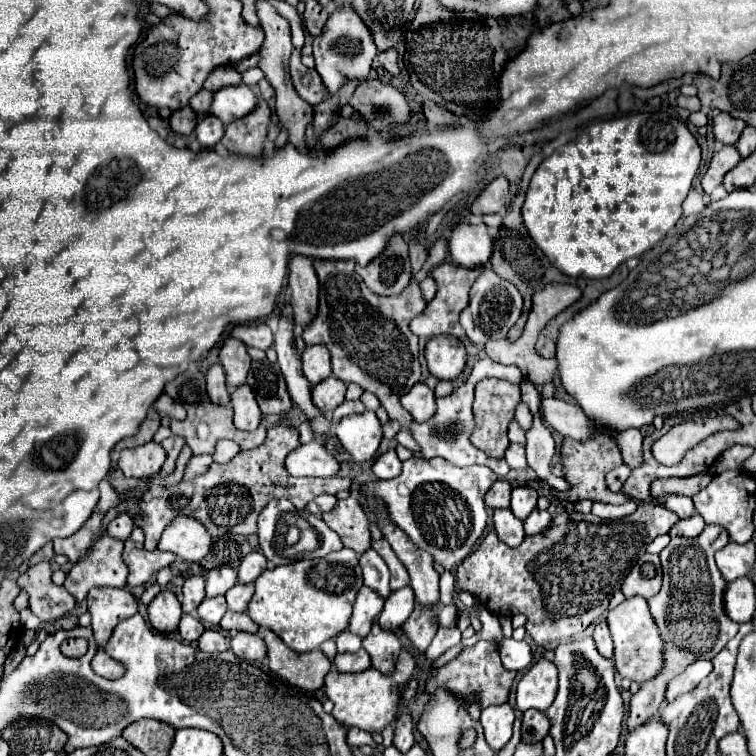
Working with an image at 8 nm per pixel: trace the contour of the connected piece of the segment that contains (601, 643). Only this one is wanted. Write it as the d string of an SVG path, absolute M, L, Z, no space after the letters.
M603 619L601 623L597 623L595 633L593 633L593 639L595 639L595 643L597 643L597 651L599 651L603 657L611 659L611 657L613 657L613 641L611 641L609 627L607 627L607 621L605 621L605 619Z

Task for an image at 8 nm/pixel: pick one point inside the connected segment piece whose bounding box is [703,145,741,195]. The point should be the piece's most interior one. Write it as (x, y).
(724, 160)

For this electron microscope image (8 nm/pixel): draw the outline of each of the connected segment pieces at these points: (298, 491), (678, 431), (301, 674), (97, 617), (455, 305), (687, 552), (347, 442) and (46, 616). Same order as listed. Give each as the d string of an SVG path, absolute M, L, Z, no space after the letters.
M275 425L267 429L267 439L251 449L251 451L239 451L229 463L213 463L207 473L197 475L189 481L179 481L175 485L165 485L165 477L169 477L175 469L178 453L185 445L185 439L181 436L171 435L165 439L163 448L166 452L166 460L157 475L153 475L139 499L139 513L135 519L135 525L143 529L145 533L145 549L155 549L159 543L159 537L163 529L179 515L193 517L199 523L205 525L211 537L223 535L223 533L239 533L249 535L257 533L257 517L263 511L263 507L271 499L289 499L295 507L305 509L309 501L313 501L321 493L335 495L337 491L349 491L351 479L342 477L312 478L291 477L285 469L285 457L299 447L299 429L297 427L285 427Z
M729 415L685 421L681 425L675 425L669 433L665 433L661 439L655 441L653 455L663 465L677 465L689 449L693 449L697 443L701 443L709 435L725 429L739 429L739 427L741 425Z
M265 629L263 639L267 645L267 667L281 675L295 687L315 691L323 687L323 679L331 669L331 661L321 649L309 653L297 653L289 649L273 631Z
M91 589L87 601L97 643L105 643L117 623L137 613L137 599L127 589Z
M441 263L439 267L433 269L433 279L437 283L437 295L433 297L433 301L427 303L427 307L423 309L423 313L419 313L413 321L411 321L411 331L417 337L435 337L441 333L447 335L455 335L455 337L463 337L465 331L459 325L459 313L463 311L463 307L469 301L469 289L475 283L475 279L483 273L483 267L475 267L475 269L465 269L465 267L455 267L453 263Z
M707 525L703 533L695 539L675 537L661 551L663 565L663 587L659 595L649 599L651 615L659 627L665 641L665 667L651 683L643 683L639 693L631 697L627 729L633 731L645 725L651 717L659 713L665 699L665 691L671 679L687 669L697 659L713 659L729 639L739 631L739 623L731 621L723 607L723 591L727 581L721 577L715 565L715 551L729 543L729 533L721 525Z
M363 411L359 415L343 417L335 425L333 433L355 463L365 463L373 459L383 437L381 423L375 411Z
M49 561L29 567L19 575L17 585L29 593L29 609L43 623L57 621L75 607L75 597L65 587L57 587L51 581Z

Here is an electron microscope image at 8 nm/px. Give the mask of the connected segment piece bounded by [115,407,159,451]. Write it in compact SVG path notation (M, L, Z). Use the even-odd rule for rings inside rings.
M151 407L149 413L147 413L147 417L145 417L145 421L143 421L141 427L139 427L139 431L137 431L133 437L127 437L127 439L119 441L119 443L115 445L115 449L117 449L117 451L123 451L123 449L129 449L129 447L145 445L147 441L153 439L153 435L155 435L157 429L159 429L159 413Z

